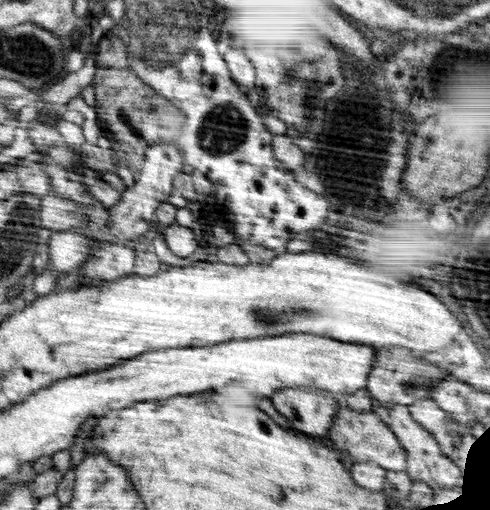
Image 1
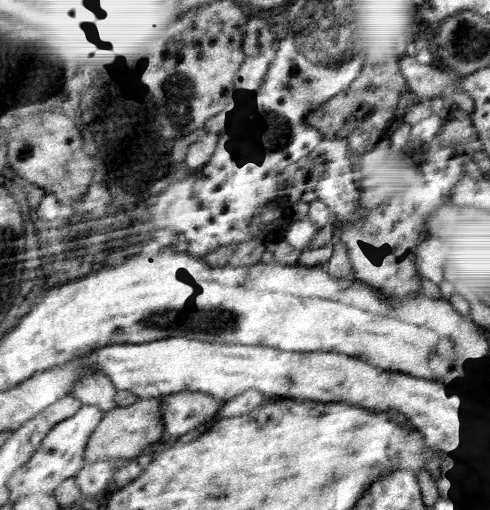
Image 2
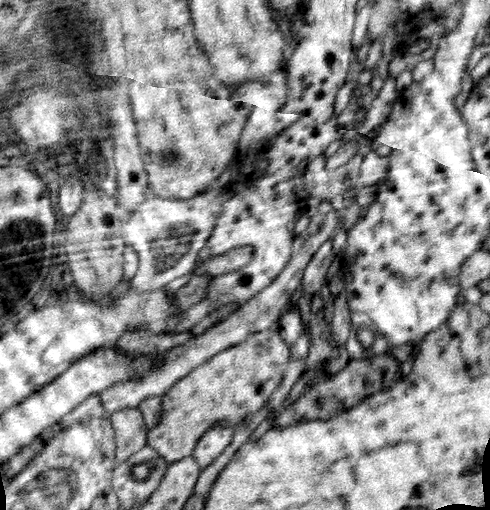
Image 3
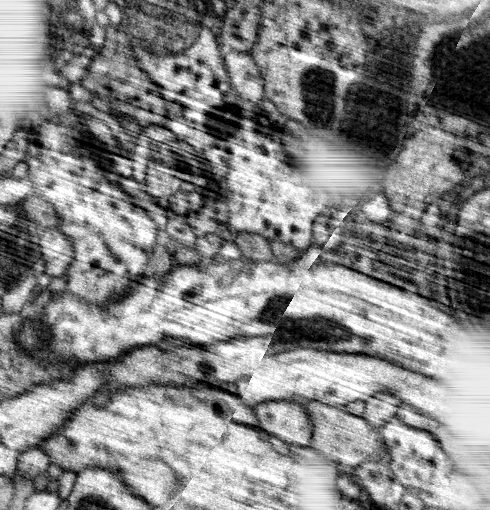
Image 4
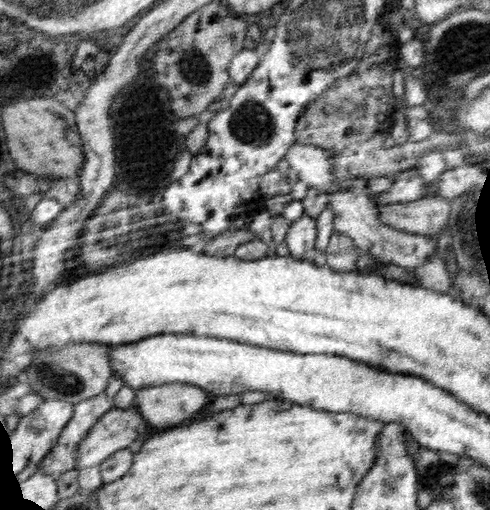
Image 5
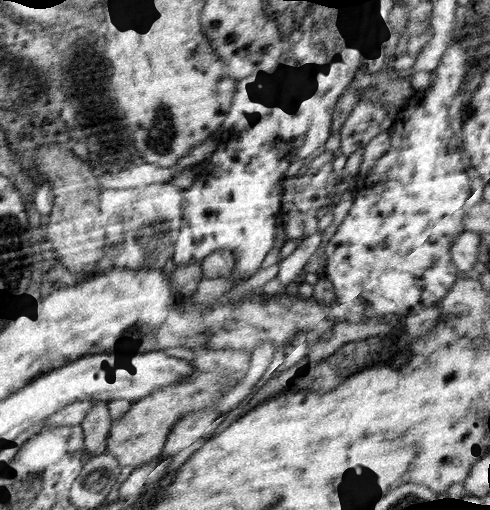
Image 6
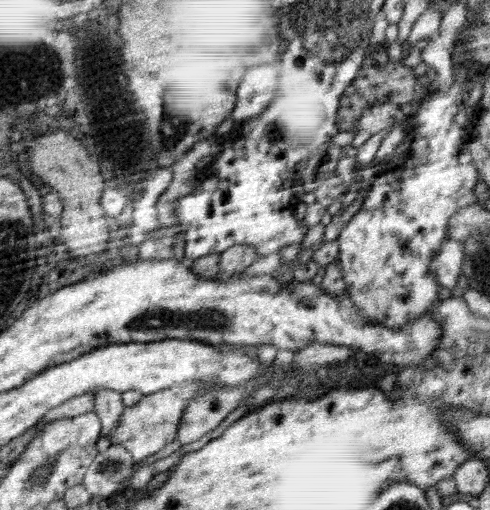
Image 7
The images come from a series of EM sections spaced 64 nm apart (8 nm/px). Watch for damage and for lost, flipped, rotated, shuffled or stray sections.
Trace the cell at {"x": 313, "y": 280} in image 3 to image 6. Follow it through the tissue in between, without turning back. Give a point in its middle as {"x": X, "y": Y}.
{"x": 291, "y": 268}

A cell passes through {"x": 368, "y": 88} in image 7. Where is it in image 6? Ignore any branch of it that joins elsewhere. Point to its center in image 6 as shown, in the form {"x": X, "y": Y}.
{"x": 384, "y": 88}

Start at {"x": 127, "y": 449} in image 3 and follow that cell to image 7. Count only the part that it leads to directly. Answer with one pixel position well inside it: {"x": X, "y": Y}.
{"x": 108, "y": 405}

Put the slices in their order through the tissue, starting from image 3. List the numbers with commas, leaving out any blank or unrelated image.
3, 6, 7, 4, 2, 1, 5

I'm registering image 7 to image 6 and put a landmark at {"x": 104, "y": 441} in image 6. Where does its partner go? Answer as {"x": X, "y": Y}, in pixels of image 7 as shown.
{"x": 121, "y": 430}

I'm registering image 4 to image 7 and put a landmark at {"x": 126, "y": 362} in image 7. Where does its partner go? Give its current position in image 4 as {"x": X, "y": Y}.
{"x": 356, "y": 372}

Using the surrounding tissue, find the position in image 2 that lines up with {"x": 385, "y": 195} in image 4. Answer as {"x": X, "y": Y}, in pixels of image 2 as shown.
{"x": 97, "y": 185}

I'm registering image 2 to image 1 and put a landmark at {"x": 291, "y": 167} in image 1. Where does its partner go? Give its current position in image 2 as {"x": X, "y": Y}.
{"x": 194, "y": 161}

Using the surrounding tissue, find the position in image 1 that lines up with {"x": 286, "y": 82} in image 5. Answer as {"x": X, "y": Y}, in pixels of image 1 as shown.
{"x": 197, "y": 76}

